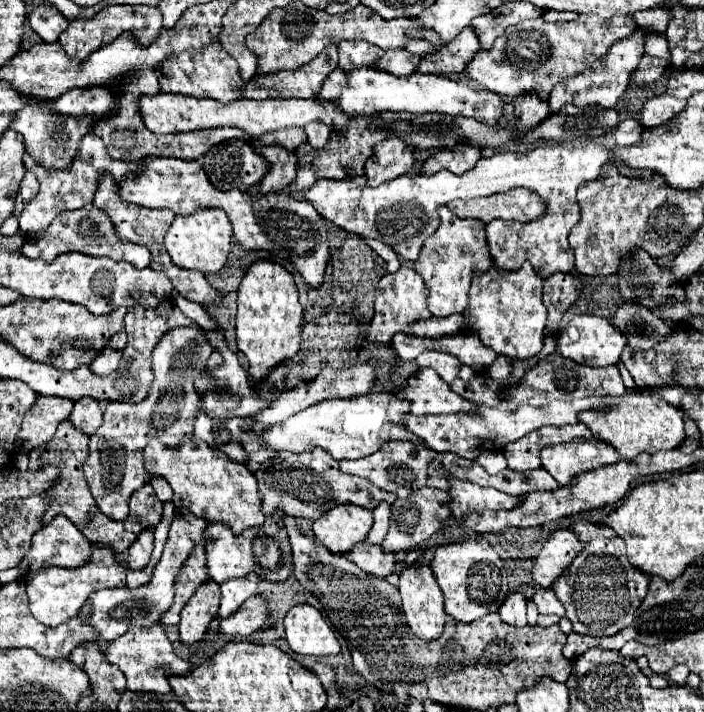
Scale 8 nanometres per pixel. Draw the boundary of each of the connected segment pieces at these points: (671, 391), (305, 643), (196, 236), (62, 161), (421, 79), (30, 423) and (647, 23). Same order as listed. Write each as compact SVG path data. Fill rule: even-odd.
M660 387L656 391L658 391L660 397L670 401L672 405L676 405L676 407L682 405L682 397L684 397L684 389L682 387Z
M294 605L284 617L286 641L294 653L300 655L334 655L340 651L340 643L330 629L324 615L308 605Z
M198 209L188 217L176 217L172 229L168 229L164 237L164 245L178 267L198 269L202 273L218 273L226 265L226 257L230 251L230 237L232 237L232 225L224 211Z
M28 107L24 111L18 111L16 121L12 123L12 129L22 133L28 153L32 153L32 157L44 167L54 167L54 169L68 169L68 165L78 153L80 139L90 131L90 127L92 123L88 123L86 119L72 119L66 115L48 113L44 109L38 109L34 113L34 109L28 109Z
M358 67L352 71L336 69L324 81L322 91L316 95L320 99L332 99L340 105L346 115L362 115L362 113L384 113L384 111L406 111L410 115L420 115L426 111L438 111L446 115L464 115L484 121L488 125L496 125L502 119L502 99L500 95L488 89L474 89L470 83L456 83L452 79L444 79L438 75L414 73L410 77L396 77L386 71Z
M36 397L36 403L24 415L20 433L16 435L16 451L30 453L54 437L60 421L68 419L74 403L62 397Z
M646 9L640 13L634 13L632 19L636 19L636 25L640 27L650 27L654 31L664 33L664 29L668 27L668 9Z

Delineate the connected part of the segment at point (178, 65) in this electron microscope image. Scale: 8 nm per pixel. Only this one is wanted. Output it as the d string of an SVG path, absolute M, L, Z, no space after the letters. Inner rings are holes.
M212 41L212 45L198 51L186 49L176 57L166 57L166 73L162 69L158 69L158 73L160 73L160 89L164 93L210 97L210 99L220 99L224 103L240 99L240 87L244 85L244 81L238 77L236 61L222 49L218 41Z

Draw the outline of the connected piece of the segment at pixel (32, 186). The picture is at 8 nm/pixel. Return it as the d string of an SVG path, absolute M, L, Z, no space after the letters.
M26 171L24 181L20 183L20 191L18 191L16 203L14 203L14 215L16 215L16 217L18 217L20 211L24 209L22 205L28 203L36 193L38 193L38 179L36 179L36 175L34 175L32 171Z

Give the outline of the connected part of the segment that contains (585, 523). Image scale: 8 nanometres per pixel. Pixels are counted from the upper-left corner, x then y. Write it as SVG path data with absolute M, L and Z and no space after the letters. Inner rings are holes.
M586 513L576 515L570 531L578 535L582 551L554 581L552 589L556 599L564 603L566 617L572 621L572 629L576 633L594 637L616 635L634 621L636 607L644 601L652 577L648 577L648 573L640 573L640 569L632 569L632 565L628 565L628 557L624 555L624 541L610 527L592 523Z

